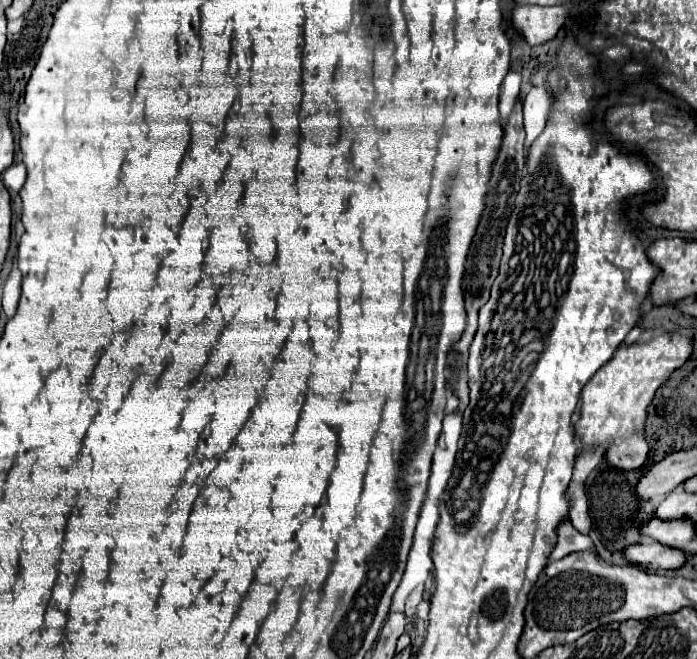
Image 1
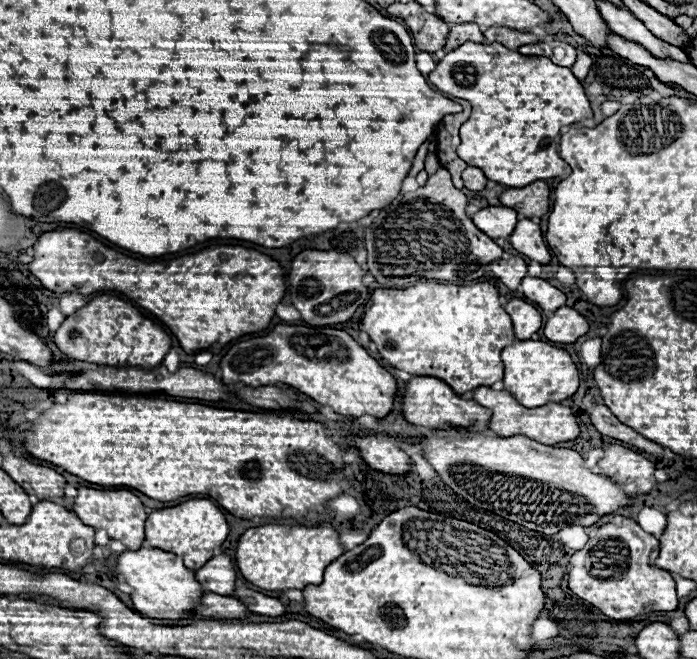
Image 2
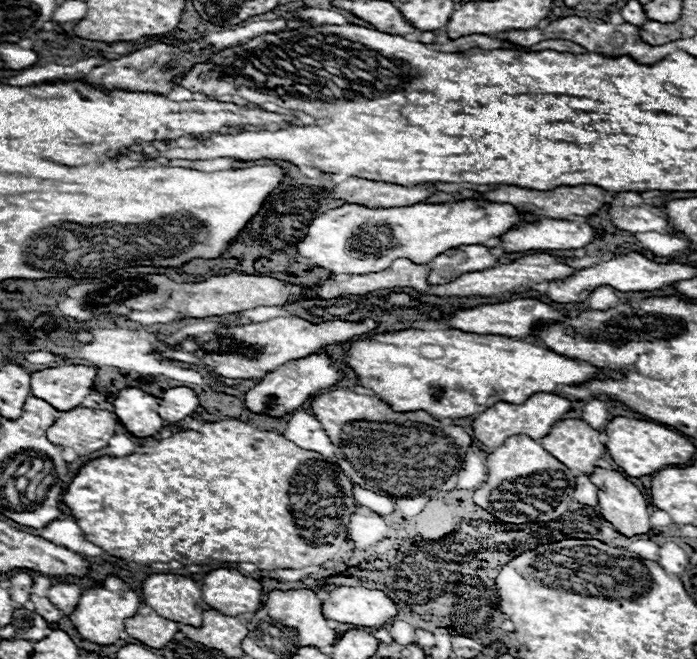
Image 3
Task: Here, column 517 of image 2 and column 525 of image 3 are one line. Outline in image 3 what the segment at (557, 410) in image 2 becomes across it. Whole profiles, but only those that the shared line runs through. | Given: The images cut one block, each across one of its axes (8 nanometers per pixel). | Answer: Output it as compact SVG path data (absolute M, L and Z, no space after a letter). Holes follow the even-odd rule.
M532 394L524 404L508 404L508 402L496 402L486 412L480 412L472 420L474 438L482 442L486 448L498 448L504 444L506 438L516 434L526 434L534 440L548 434L550 426L560 420L570 410L570 400L556 396L556 394Z

